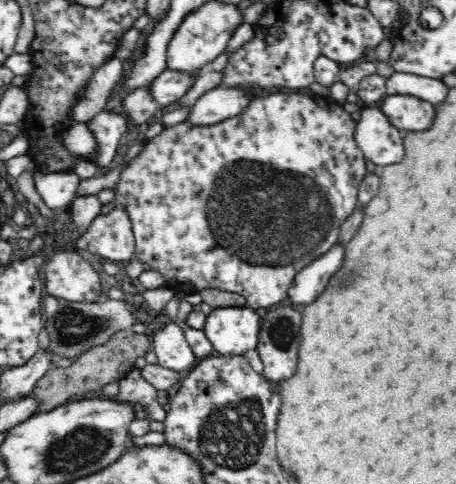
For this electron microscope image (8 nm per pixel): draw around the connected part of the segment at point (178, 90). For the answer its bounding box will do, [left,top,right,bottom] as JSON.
[147,69,196,108]

